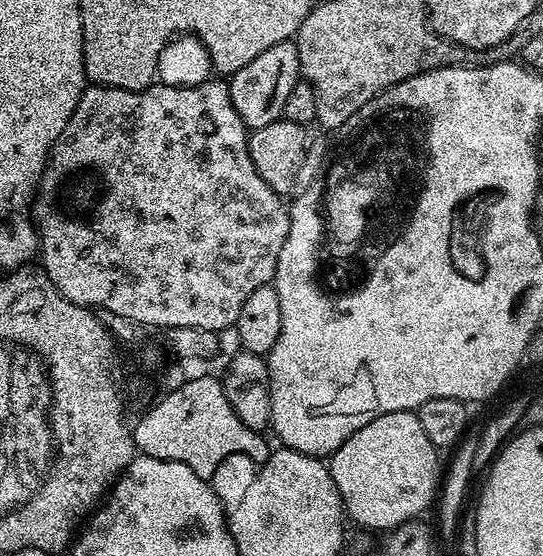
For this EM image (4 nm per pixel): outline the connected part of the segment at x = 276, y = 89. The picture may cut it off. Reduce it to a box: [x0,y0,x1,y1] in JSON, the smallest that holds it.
[228,41,300,128]

